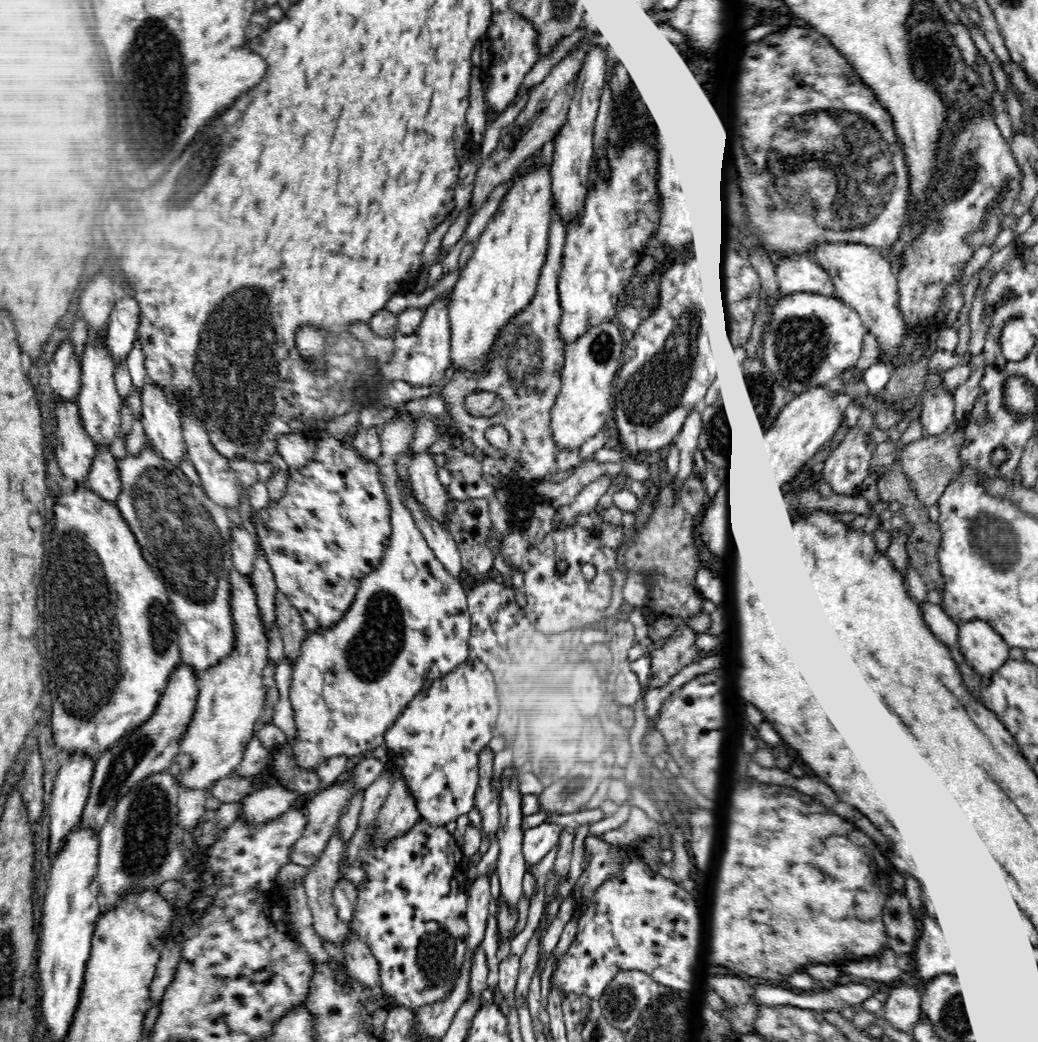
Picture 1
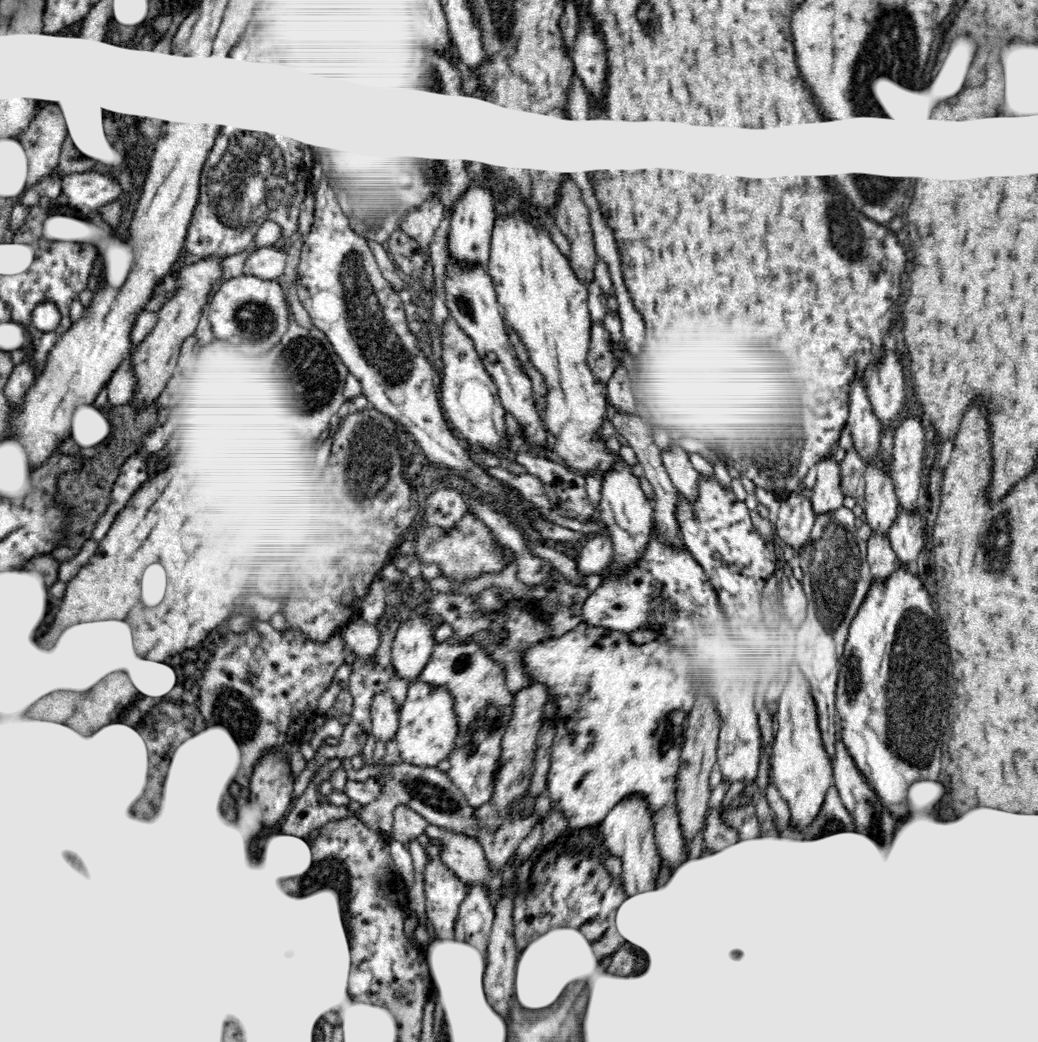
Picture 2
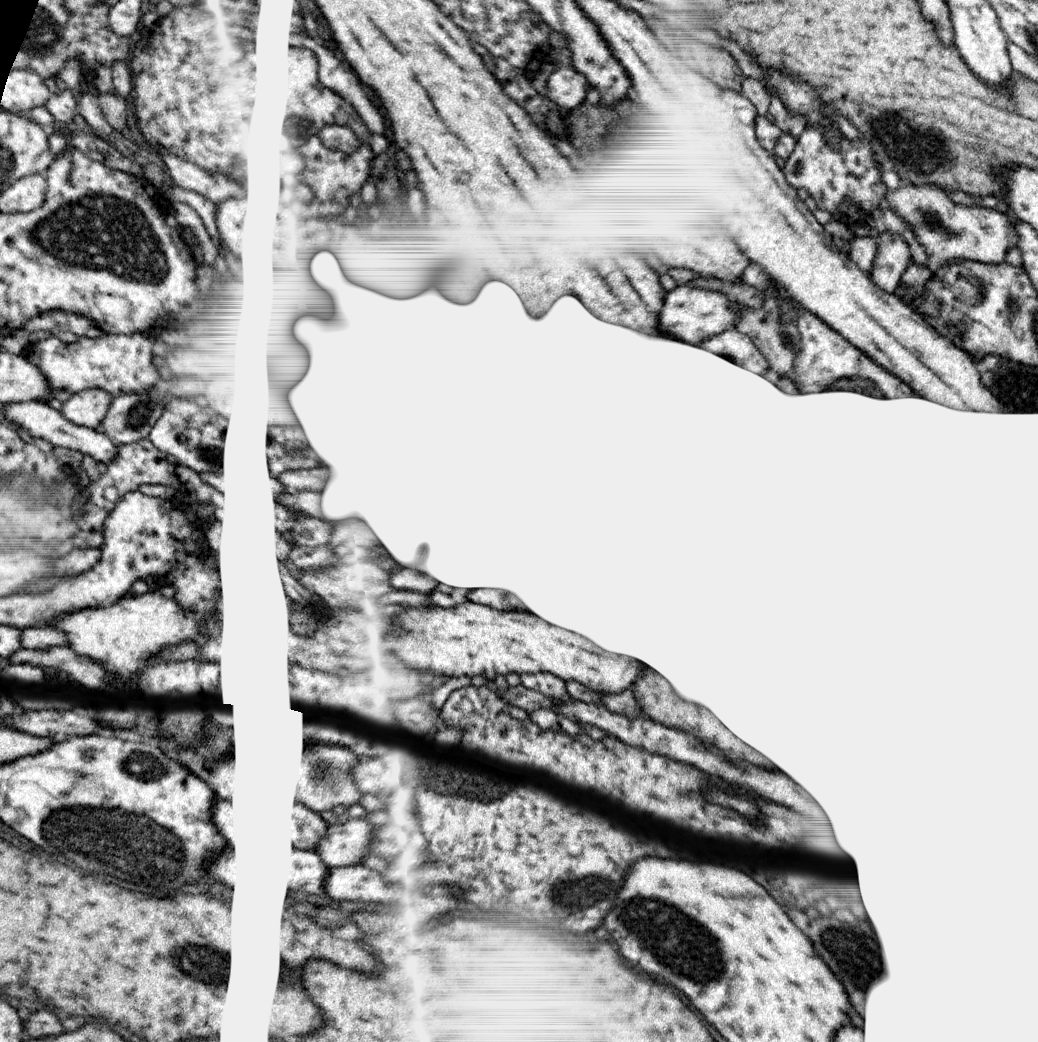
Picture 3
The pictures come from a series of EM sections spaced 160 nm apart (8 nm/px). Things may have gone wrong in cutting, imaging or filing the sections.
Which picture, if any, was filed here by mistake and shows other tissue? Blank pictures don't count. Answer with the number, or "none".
none

